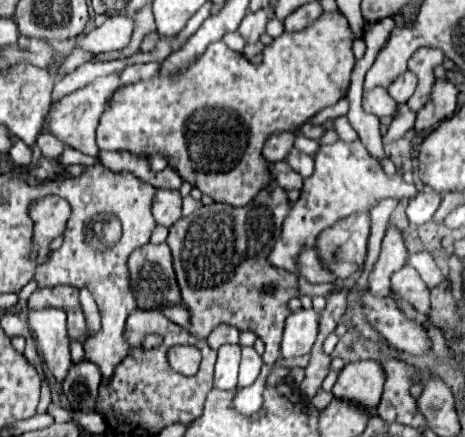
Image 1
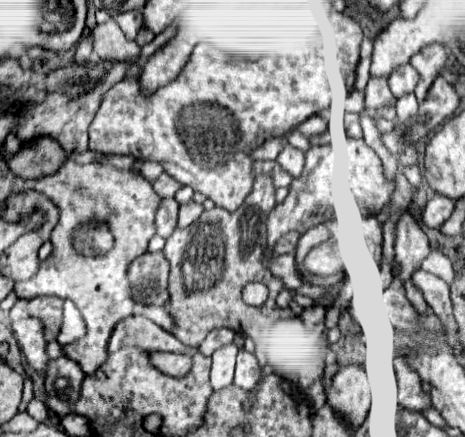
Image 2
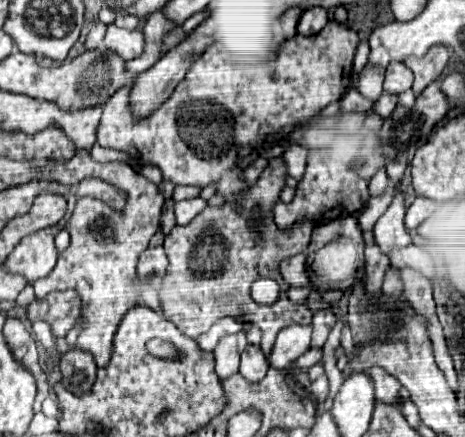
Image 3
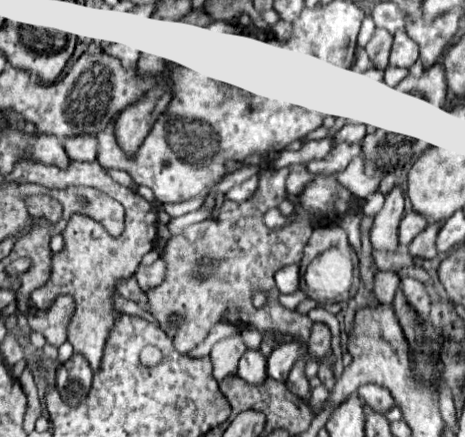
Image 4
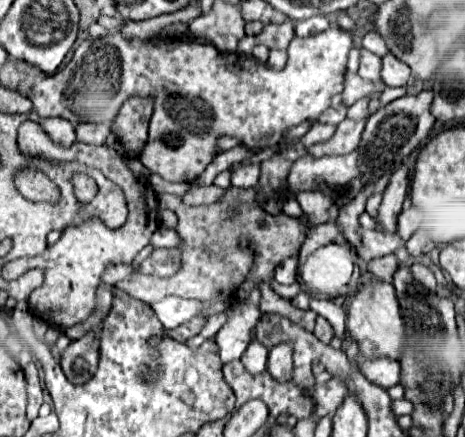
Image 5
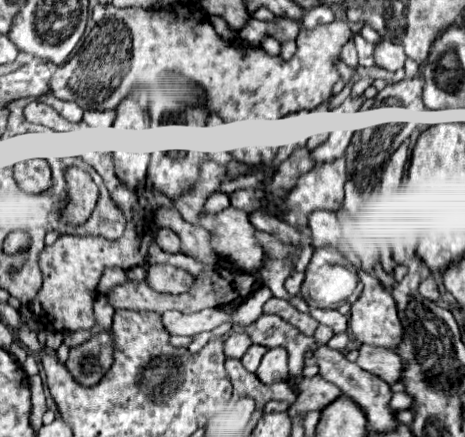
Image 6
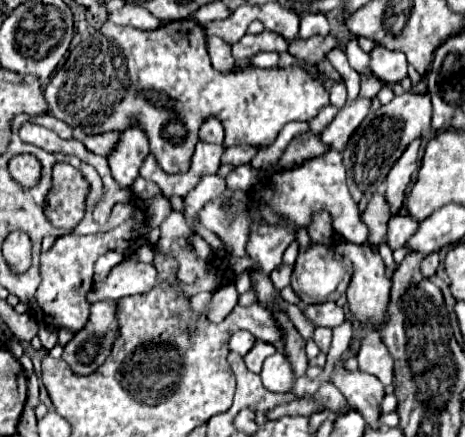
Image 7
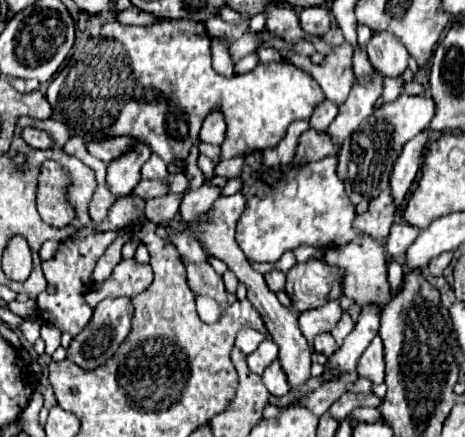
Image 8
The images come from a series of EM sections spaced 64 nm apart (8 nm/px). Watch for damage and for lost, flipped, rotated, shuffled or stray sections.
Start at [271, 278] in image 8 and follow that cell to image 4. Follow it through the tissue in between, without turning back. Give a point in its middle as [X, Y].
[288, 279]

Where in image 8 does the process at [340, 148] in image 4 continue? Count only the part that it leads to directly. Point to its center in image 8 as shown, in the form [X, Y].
[362, 99]

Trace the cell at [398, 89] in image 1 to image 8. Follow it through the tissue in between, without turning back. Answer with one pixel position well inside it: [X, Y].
[386, 52]

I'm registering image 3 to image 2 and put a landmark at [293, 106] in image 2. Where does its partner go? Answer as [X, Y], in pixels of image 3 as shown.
[296, 107]

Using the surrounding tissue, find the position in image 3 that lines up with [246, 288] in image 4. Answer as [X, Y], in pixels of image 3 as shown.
[248, 280]

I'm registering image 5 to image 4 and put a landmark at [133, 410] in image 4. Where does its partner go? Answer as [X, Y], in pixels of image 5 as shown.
[137, 398]

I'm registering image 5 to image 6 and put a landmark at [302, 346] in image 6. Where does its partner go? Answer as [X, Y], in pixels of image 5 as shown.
[306, 347]

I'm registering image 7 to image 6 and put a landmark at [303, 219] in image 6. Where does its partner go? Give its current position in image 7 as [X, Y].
[298, 203]

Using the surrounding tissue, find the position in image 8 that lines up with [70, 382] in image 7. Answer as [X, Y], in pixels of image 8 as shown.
[73, 380]

